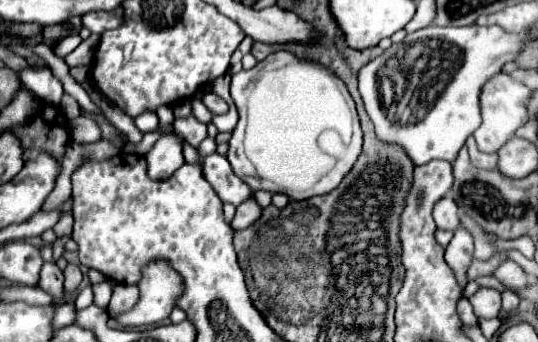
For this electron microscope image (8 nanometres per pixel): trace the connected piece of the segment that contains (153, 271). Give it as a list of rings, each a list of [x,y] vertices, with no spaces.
[[[154,261],[144,269],[138,289],[140,301],[136,307],[116,317],[122,325],[150,325],[164,321],[174,309],[174,299],[182,293],[182,279],[166,261]]]

